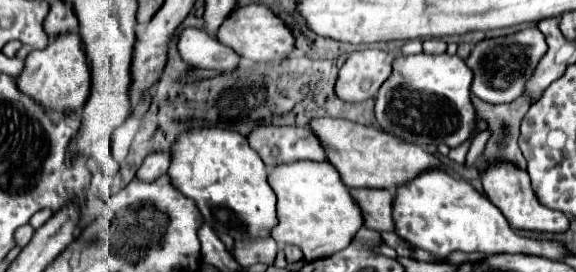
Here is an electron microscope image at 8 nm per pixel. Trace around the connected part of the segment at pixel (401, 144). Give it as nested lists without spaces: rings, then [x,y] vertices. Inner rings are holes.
[[[330,117],[314,119],[310,121],[310,127],[320,137],[328,153],[328,161],[338,169],[342,181],[350,189],[354,187],[396,189],[400,185],[408,185],[408,181],[416,179],[428,167],[430,169],[442,167],[442,163],[424,147],[412,145],[408,141],[400,141],[398,137],[380,131],[376,127],[364,127],[346,119],[330,119]]]

